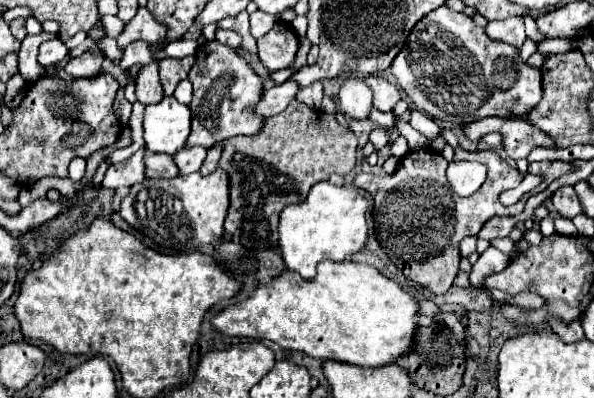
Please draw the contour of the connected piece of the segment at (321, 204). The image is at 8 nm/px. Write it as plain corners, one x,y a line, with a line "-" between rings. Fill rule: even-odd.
317,182
311,186
307,198
299,204
287,204
279,214
279,240
281,258
287,270
299,272
303,278
315,276
315,266
321,260
349,260
367,242
365,224
367,200
361,190
353,186
333,186

